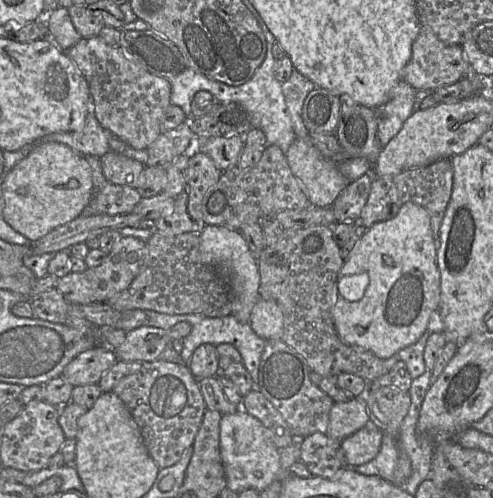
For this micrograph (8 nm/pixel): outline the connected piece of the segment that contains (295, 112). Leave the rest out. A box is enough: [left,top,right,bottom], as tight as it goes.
[281,69,319,143]

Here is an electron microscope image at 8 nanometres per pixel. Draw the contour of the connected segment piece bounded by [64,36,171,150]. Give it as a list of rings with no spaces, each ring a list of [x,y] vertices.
[[[100,36],[82,37],[64,52],[87,80],[93,111],[100,125],[130,147],[147,150],[162,133],[161,121],[171,105],[171,80],[149,73],[121,47],[107,45]]]

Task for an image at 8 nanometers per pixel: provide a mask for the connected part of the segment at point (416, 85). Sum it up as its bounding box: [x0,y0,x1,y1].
[401,25,471,90]

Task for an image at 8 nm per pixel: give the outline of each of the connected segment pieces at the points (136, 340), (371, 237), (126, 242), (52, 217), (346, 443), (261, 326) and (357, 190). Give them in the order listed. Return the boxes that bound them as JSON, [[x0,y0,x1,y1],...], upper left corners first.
[[114,321,191,362],[332,202,440,359],[56,236,146,304],[2,142,94,242],[341,422,383,466],[249,298,284,340],[332,170,372,222]]

